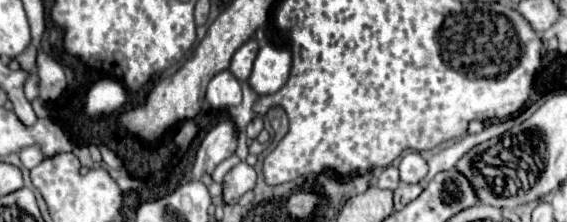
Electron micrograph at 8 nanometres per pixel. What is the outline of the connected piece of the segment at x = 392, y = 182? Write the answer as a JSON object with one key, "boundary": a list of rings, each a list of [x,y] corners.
{"boundary":[[[387,166],[379,176],[379,188],[397,188],[399,186],[399,172],[395,166]]]}

